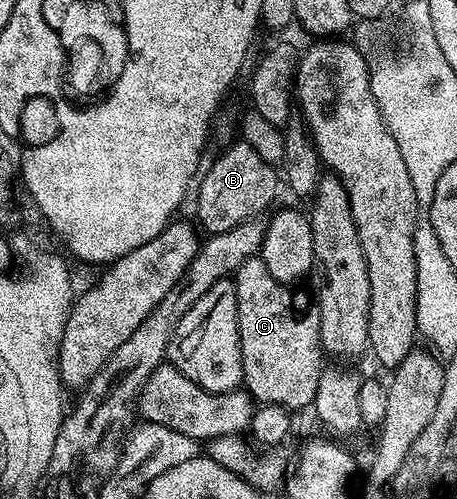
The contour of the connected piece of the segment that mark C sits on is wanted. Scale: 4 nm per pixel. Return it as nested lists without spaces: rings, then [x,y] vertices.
[[[247,259],[237,269],[234,282],[238,301],[238,329],[240,330],[240,352],[242,353],[242,383],[257,404],[273,403],[289,409],[311,408],[316,402],[320,374],[326,369],[326,352],[320,345],[320,321],[315,314],[296,316],[292,295],[287,286],[274,278],[266,269],[263,259]]]

